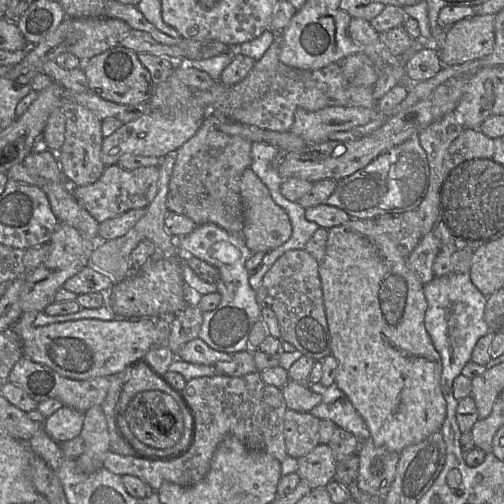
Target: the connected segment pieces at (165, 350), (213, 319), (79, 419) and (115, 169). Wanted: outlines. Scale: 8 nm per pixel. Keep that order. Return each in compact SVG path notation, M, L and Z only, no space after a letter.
M164 317L155 318L155 341L144 360L160 376L164 377L174 359L174 353L169 345L171 326Z
M206 223L197 225L191 233L176 240L180 255L197 257L219 270L217 286L221 301L214 310L204 313L198 338L209 347L225 353L248 350L249 333L254 323L261 319L261 308L256 301L256 291L249 284L246 261L253 252L245 244L244 238L216 224Z
M63 406L46 418L44 429L53 440L58 443L63 443L80 436L83 423L83 412L68 406Z
M120 165L106 166L102 176L94 183L73 188L78 203L100 224L129 210L147 208L158 192L159 167L149 166L127 170Z

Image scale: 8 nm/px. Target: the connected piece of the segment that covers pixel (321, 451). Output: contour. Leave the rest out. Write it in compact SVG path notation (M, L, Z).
M319 444L311 452L297 459L297 474L310 488L325 488L334 479L337 463L328 444Z

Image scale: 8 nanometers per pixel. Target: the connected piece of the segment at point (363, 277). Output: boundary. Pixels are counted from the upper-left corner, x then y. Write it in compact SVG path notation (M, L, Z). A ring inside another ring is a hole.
M351 218L344 224L328 229L326 252L323 259L319 261L318 266L323 303L330 333L331 354L338 362L335 383L346 394L356 411L365 421L370 431L372 443L378 447L384 447L400 453L405 447L417 444L434 432L440 431L447 410L440 385L442 361L425 328L427 301L424 295L424 286L408 268L407 258L401 255L389 236L373 219Z

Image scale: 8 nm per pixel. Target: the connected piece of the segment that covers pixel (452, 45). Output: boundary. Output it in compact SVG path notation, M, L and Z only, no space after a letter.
M473 15L447 28L439 58L444 66L490 55L494 50L496 15Z

